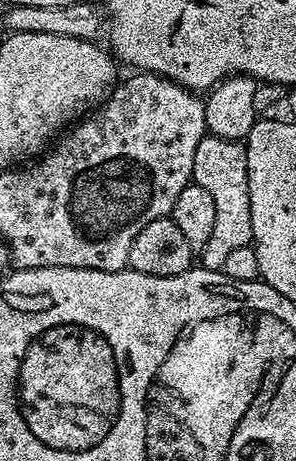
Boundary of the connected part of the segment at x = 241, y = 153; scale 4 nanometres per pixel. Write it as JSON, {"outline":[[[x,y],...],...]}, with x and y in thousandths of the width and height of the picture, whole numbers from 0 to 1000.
{"outline":[[[689,295],[666,312],[666,332],[652,338],[655,401],[693,408],[720,425],[730,451],[720,505],[686,531],[679,544],[682,584],[750,588],[760,564],[801,538],[828,538],[855,525],[855,466],[841,460],[841,347],[834,321],[818,306],[791,308],[757,299]]]}

